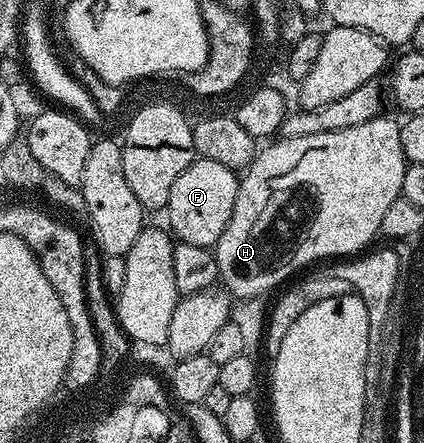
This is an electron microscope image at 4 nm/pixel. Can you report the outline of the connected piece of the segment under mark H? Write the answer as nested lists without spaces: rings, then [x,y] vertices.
[[[381,114],[370,122],[362,122],[362,126],[350,126],[350,130],[306,134],[302,138],[290,138],[289,136],[276,138],[269,143],[273,143],[269,148],[261,147],[257,151],[256,157],[247,168],[243,169],[242,175],[239,177],[238,194],[234,198],[234,214],[230,214],[230,222],[226,226],[226,230],[222,230],[222,238],[218,238],[218,242],[214,245],[220,280],[223,287],[233,297],[241,296],[244,300],[252,300],[255,296],[264,296],[271,288],[277,287],[276,289],[279,289],[285,282],[291,281],[297,275],[295,272],[299,268],[304,268],[307,264],[314,263],[315,260],[324,260],[327,256],[348,258],[353,254],[363,253],[371,245],[368,243],[374,238],[377,239],[387,208],[395,200],[401,199],[402,178],[406,167],[406,161],[402,154],[402,142],[400,141],[400,124],[397,121],[387,120],[386,116]]]

